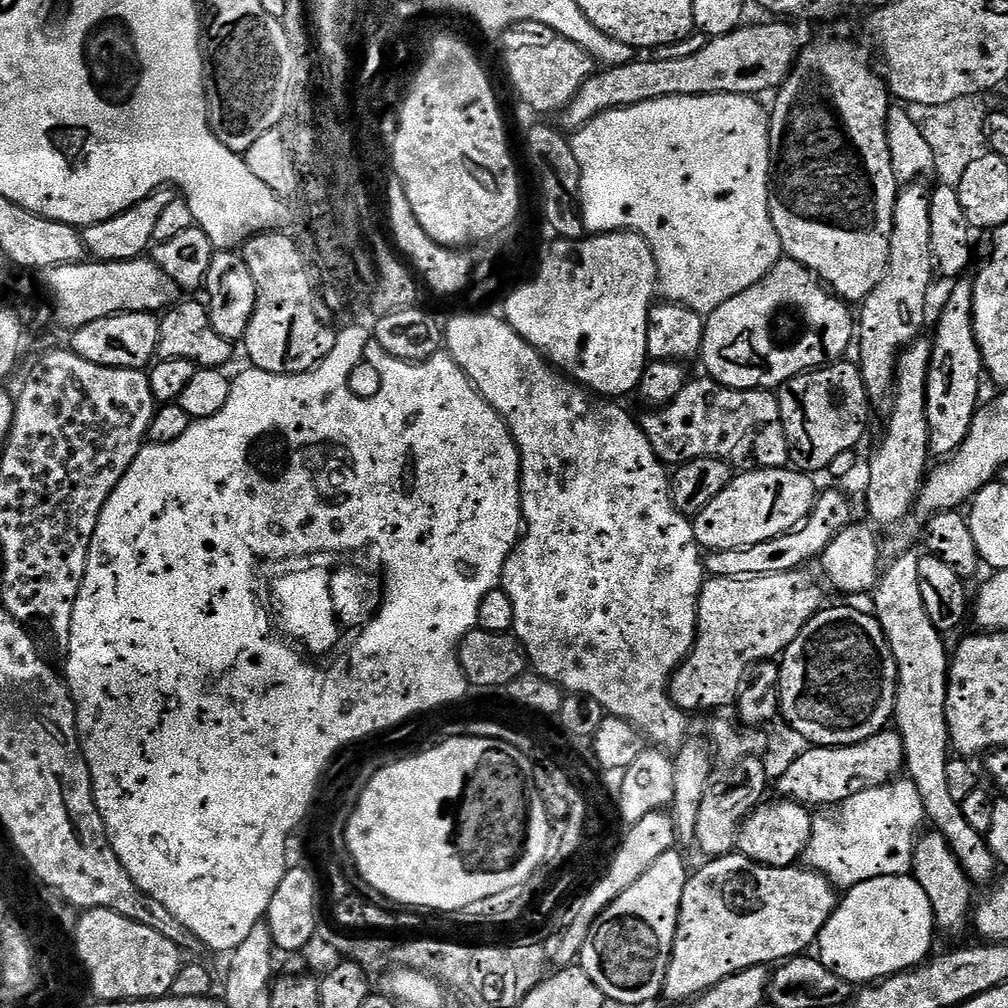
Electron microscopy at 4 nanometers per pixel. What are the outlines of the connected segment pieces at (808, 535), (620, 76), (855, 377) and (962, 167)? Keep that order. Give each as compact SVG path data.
M821 491L812 507L812 514L803 525L785 536L779 536L766 542L758 542L758 546L739 548L738 550L722 550L708 552L706 556L706 572L709 577L742 578L743 576L765 576L779 572L794 572L803 569L812 559L823 557L826 546L834 542L834 538L843 528L853 523L852 504L840 492Z
M788 22L776 23L780 24L756 24L753 28L741 26L725 36L713 36L703 50L689 54L687 58L633 58L629 64L597 71L562 109L564 124L569 130L584 128L596 116L612 108L629 108L671 96L738 94L759 97L760 92L771 93L788 79L802 51L802 40L796 37L790 25L784 24Z
M833 362L787 380L778 389L782 426L788 439L788 459L793 469L823 473L838 454L853 451L868 428L870 397L855 363Z
M967 96L954 102L942 102L942 106L905 105L909 117L914 118L914 126L922 130L934 154L934 176L935 179L940 179L939 183L943 187L956 189L974 158L982 158L985 154L990 108L984 102L983 99Z

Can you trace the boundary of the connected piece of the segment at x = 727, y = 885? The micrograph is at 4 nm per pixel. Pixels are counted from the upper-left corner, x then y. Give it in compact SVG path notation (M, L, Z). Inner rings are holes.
M739 854L709 859L697 872L695 869L689 875L686 890L682 890L678 930L674 934L674 950L666 970L663 999L677 1002L691 1000L718 986L722 978L730 978L747 968L772 966L807 953L811 949L808 947L819 941L820 931L826 926L837 903L836 885L822 873L807 867L772 868Z

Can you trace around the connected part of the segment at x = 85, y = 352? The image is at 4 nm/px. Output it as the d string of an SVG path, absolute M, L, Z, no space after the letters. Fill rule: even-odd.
M120 312L110 318L98 318L98 322L90 322L86 326L75 329L71 333L70 348L86 362L110 368L147 369L153 363L160 347L160 321L151 312Z

